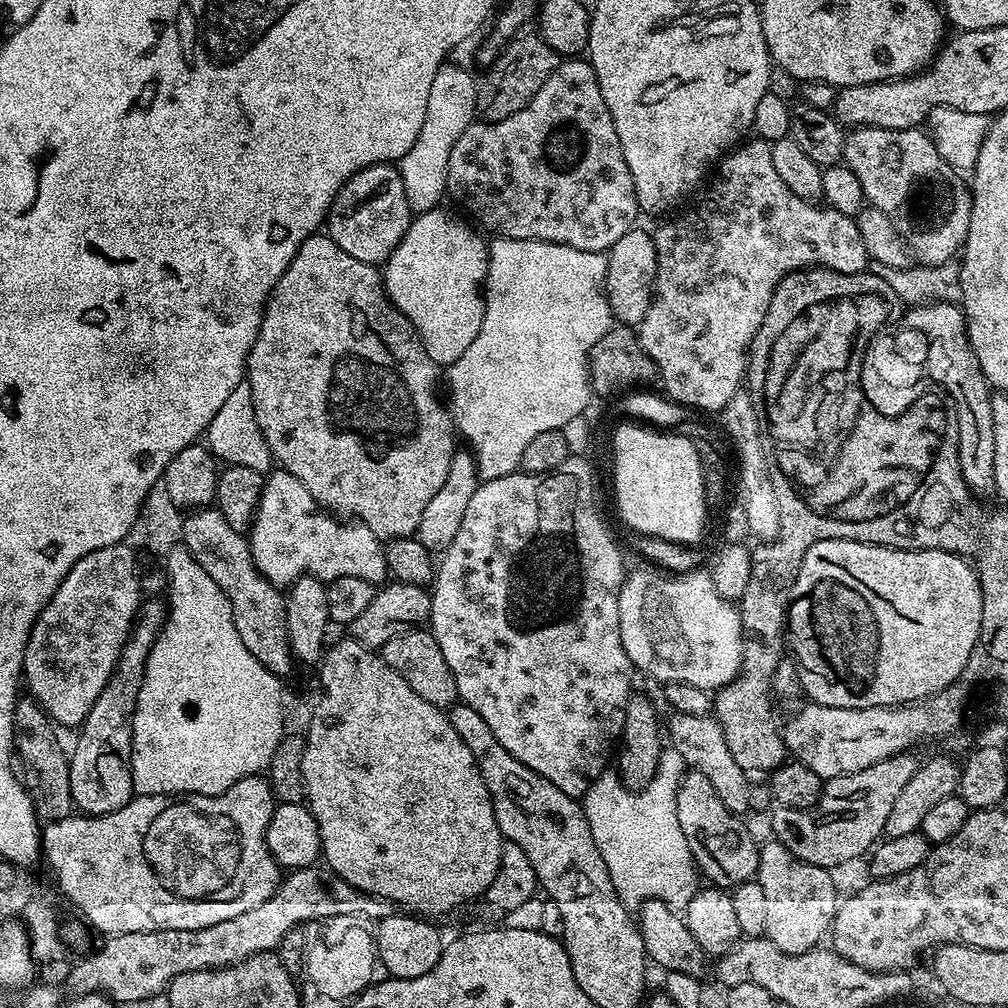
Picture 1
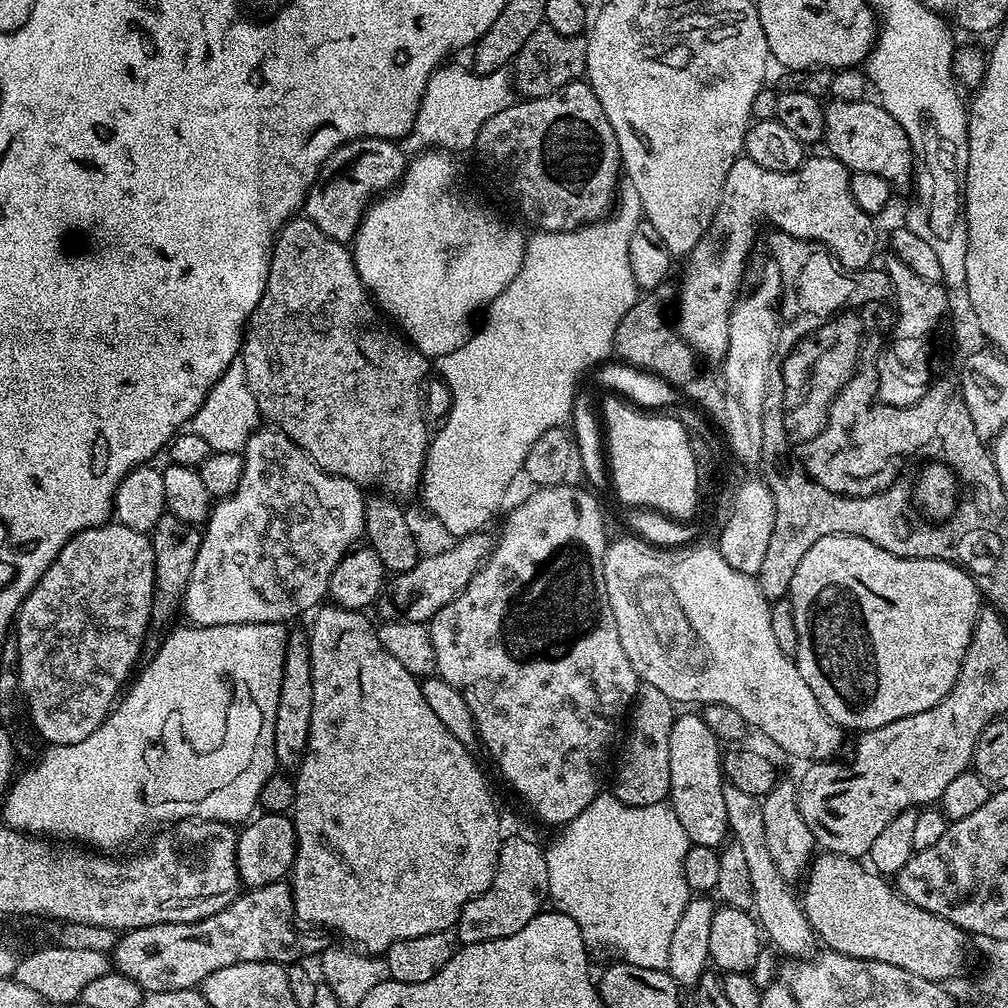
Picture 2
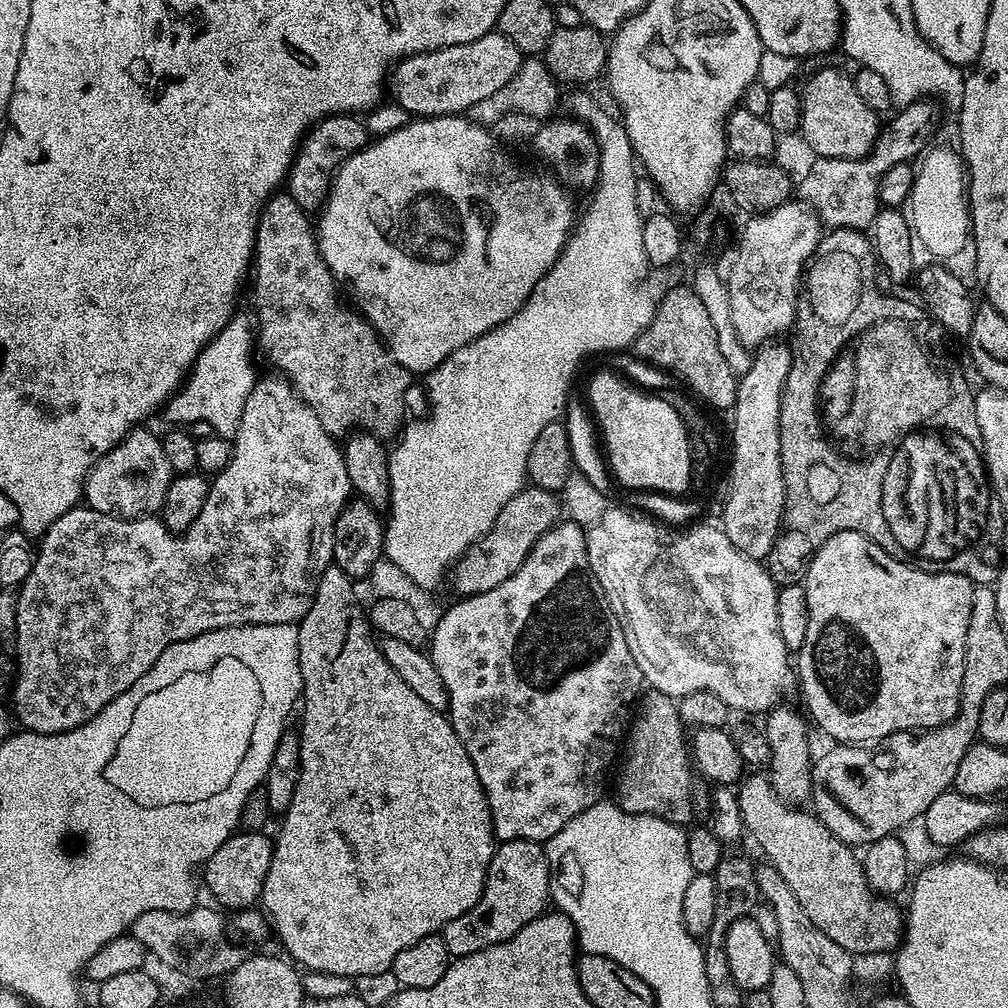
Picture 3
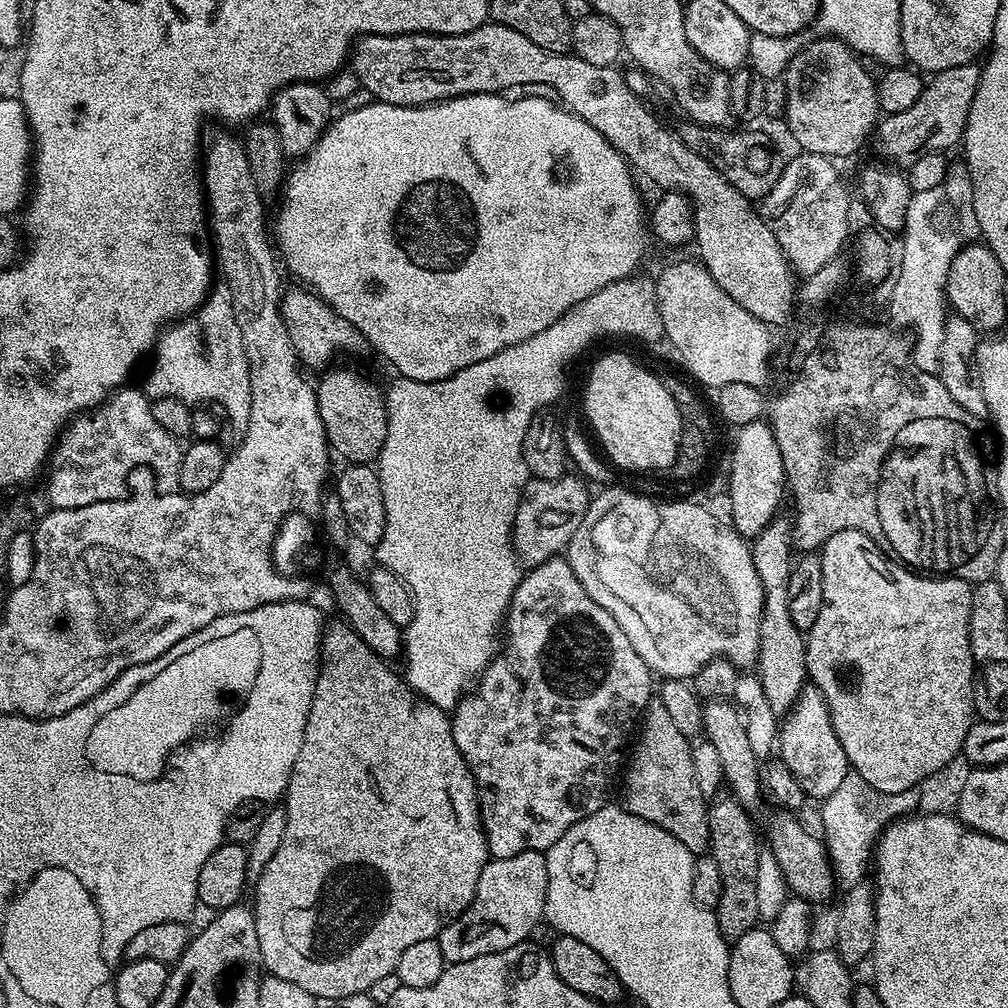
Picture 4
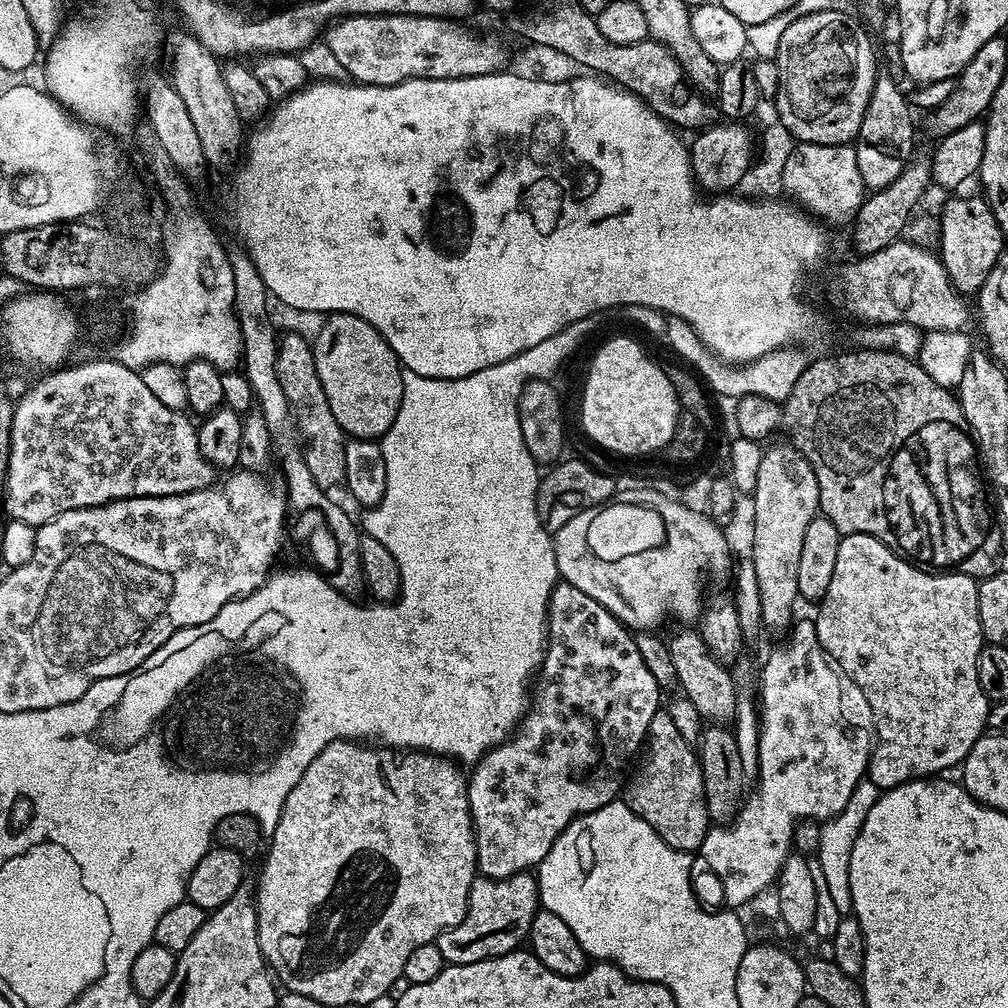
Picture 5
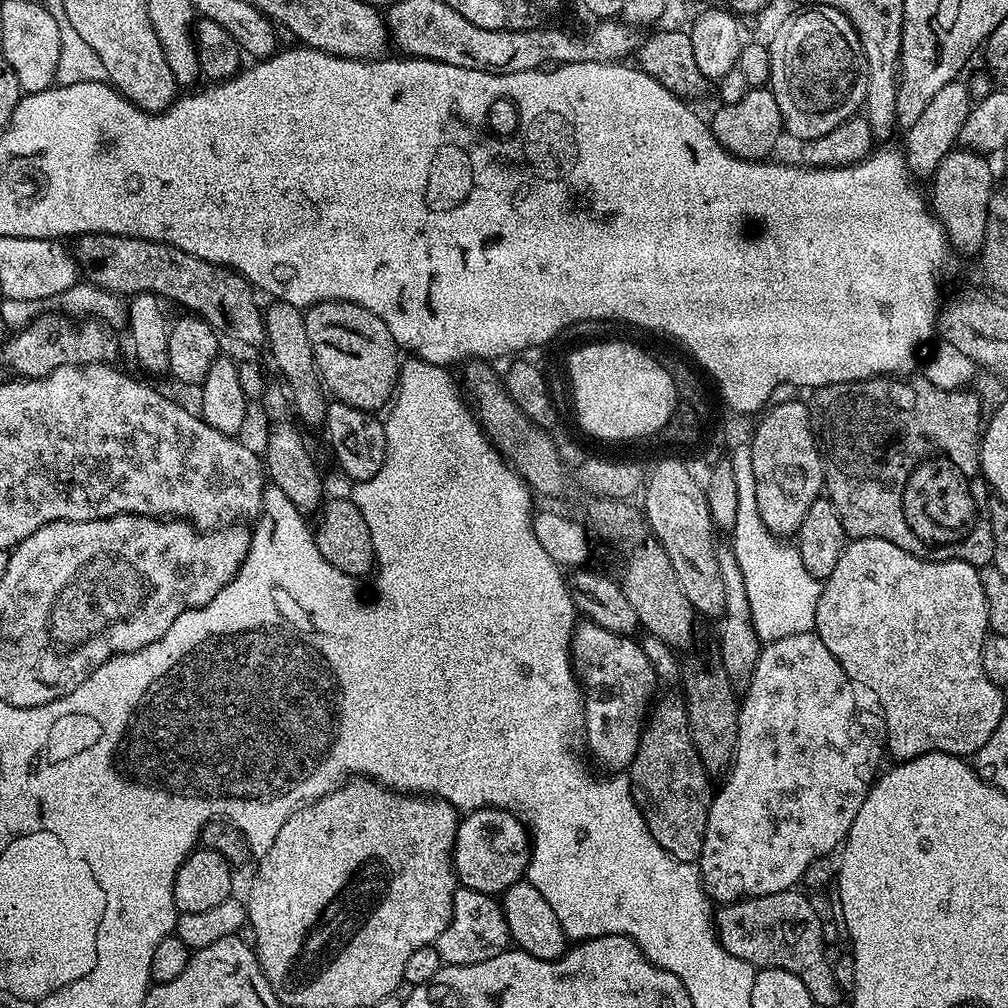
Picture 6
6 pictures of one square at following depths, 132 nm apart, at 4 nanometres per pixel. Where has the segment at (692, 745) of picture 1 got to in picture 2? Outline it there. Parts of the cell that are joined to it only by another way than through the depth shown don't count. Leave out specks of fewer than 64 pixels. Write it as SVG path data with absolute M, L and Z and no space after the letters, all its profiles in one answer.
M725 783L724 797L726 798L726 818L728 831L735 844L740 846L746 857L747 868L750 870L753 886L754 915L762 929L763 935L768 936L771 947L777 953L788 958L808 958L817 951L818 937L813 932L806 918L801 901L792 894L789 881L778 874L778 866L774 866L774 858L770 858L770 849L766 846L766 825L762 822L762 806L760 800L750 794L738 790L738 786Z

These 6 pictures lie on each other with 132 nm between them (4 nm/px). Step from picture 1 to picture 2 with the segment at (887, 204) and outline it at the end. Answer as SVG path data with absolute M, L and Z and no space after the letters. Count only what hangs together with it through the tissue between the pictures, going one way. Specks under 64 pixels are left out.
M865 98L858 102L832 100L824 110L823 147L849 170L878 174L897 189L904 188L914 180L914 157L912 147L898 122L879 102Z

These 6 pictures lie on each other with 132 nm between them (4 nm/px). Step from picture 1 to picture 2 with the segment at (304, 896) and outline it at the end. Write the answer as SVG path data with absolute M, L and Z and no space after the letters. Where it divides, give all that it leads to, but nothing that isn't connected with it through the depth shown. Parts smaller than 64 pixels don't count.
M287 883L250 888L241 891L218 914L198 922L155 924L125 931L117 939L110 960L115 971L134 978L145 993L196 988L214 970L226 970L226 966L242 962L287 966L313 955L311 931L301 930L295 915L292 889Z

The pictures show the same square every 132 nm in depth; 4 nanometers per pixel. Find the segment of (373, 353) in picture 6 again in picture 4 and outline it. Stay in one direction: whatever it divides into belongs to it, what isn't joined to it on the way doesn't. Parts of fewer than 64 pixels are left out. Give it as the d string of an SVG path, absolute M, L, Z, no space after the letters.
M332 366L323 373L320 385L314 391L318 402L318 414L326 430L329 449L341 456L341 461L349 464L375 465L380 459L380 451L386 442L388 429L388 406L386 396L380 392L360 372L352 368Z

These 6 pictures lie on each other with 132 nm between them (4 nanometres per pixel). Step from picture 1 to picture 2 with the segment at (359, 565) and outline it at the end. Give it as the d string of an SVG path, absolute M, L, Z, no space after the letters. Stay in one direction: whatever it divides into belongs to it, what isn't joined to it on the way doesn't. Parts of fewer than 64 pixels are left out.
M261 427L246 442L242 455L242 482L238 482L238 490L213 503L202 528L198 558L194 558L194 570L184 591L183 615L188 615L196 626L284 624L303 612L311 613L328 596L334 566L359 541L356 539L364 536L366 496L360 493L361 485L321 470L279 428Z

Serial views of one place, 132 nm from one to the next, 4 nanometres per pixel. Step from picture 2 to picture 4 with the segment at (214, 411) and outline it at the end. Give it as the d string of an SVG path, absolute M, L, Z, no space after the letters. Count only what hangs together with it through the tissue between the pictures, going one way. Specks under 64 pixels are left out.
M217 283L196 311L169 323L156 341L151 360L152 369L148 372L146 387L149 400L216 401L224 407L227 423L232 423L236 434L248 429L250 370L242 346L242 330L238 330L238 318L234 318L232 291L227 284Z

